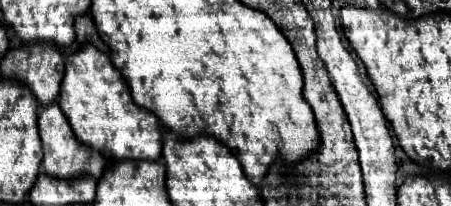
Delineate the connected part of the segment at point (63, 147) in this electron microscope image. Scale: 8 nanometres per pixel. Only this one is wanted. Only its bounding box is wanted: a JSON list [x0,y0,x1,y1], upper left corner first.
[38,102,104,178]

